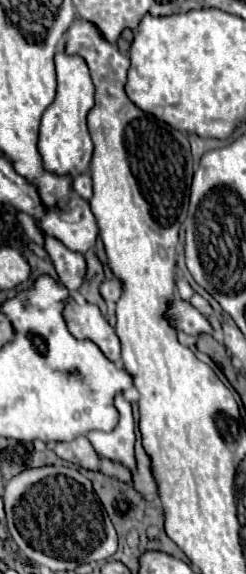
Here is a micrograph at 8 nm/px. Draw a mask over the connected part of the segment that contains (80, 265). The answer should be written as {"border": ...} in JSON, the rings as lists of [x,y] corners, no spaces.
{"border":[[[45,236],[45,250],[49,252],[49,256],[53,260],[53,266],[57,270],[59,280],[71,292],[75,292],[83,284],[83,276],[85,276],[85,270],[87,270],[85,258],[79,252],[67,250],[59,240],[47,238],[47,236]]]}

